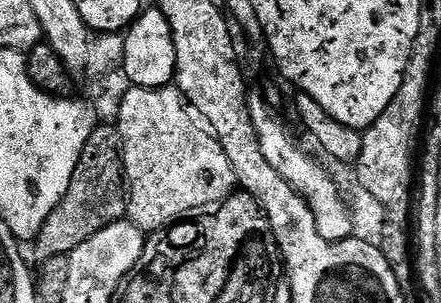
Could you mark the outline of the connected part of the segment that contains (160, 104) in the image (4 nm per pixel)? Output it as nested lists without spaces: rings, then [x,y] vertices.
[[[174,85],[161,88],[131,86],[120,102],[117,129],[123,152],[123,176],[127,191],[126,217],[138,230],[161,230],[196,212],[218,207],[236,189],[235,173],[233,164],[229,164],[229,156],[225,156],[215,135]]]

